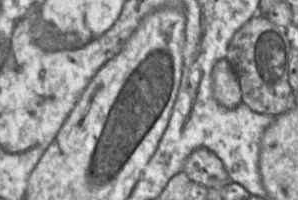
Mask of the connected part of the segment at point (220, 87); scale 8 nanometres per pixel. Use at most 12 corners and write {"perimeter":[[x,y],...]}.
{"perimeter":[[226,59],[212,69],[213,95],[223,107],[242,102],[237,76]]}

